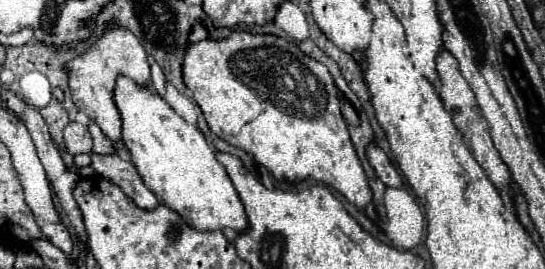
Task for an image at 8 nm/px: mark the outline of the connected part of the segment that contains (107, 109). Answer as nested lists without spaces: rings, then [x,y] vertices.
[[[108,29],[102,39],[96,41],[84,55],[72,59],[68,63],[70,69],[70,89],[72,99],[80,111],[84,111],[100,129],[102,133],[112,141],[114,149],[124,149],[122,143],[122,119],[118,113],[118,107],[114,105],[114,87],[116,77],[124,75],[136,81],[138,85],[146,87],[150,79],[150,63],[146,59],[146,51],[140,45],[140,41],[130,33],[128,29]]]

